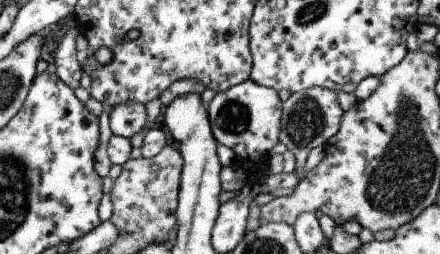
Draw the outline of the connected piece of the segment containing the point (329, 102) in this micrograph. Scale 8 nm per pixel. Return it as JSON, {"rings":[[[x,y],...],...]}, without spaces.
{"rings":[[[313,86],[290,93],[290,96],[281,104],[278,140],[294,155],[294,170],[298,171],[304,166],[306,156],[312,148],[323,145],[328,138],[336,134],[342,113],[336,101],[336,92],[328,88]]]}

